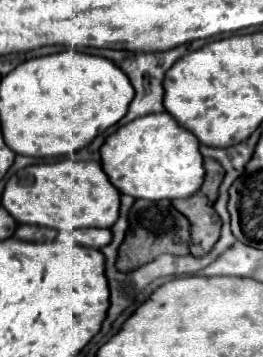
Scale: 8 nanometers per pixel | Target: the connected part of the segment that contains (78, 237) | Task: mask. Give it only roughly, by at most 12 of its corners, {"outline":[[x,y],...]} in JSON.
{"outline":[[78,228],[76,244],[104,248],[112,240],[106,228]]}

